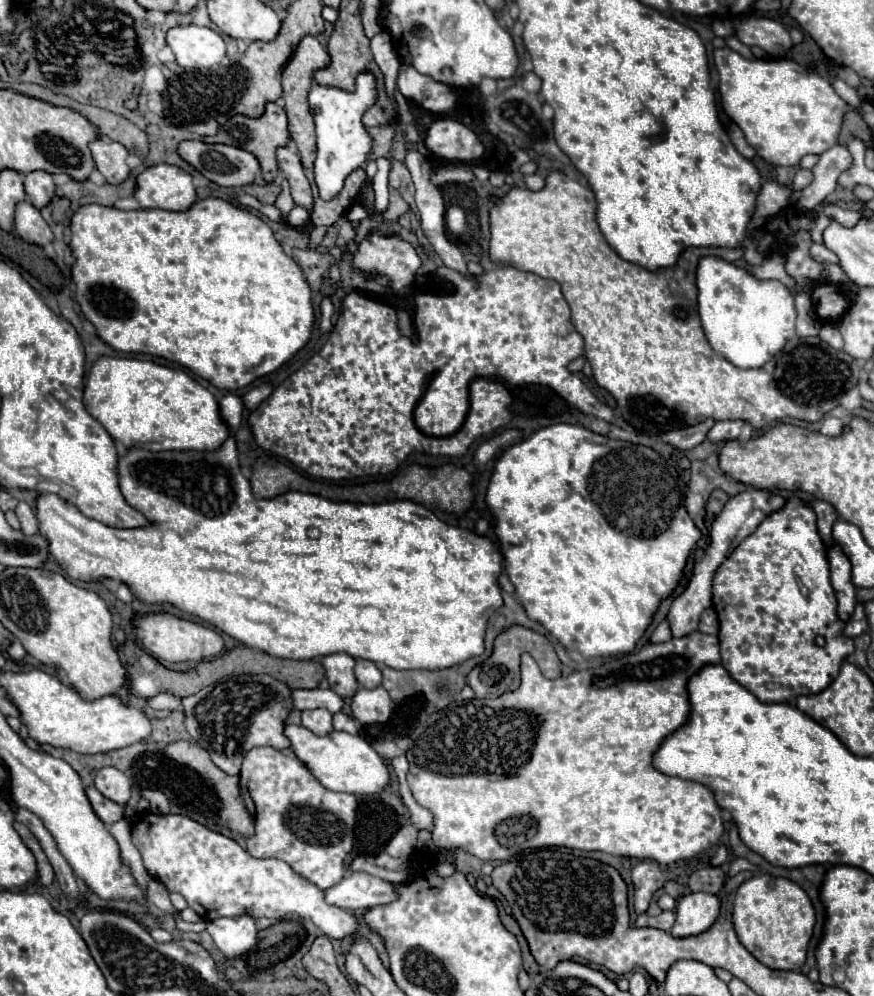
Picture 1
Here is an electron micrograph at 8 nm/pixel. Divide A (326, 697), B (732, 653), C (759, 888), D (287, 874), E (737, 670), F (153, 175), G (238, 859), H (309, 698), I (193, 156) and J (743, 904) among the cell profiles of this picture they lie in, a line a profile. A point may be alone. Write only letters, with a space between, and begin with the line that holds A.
A H
B E
C J
D G
F
I

